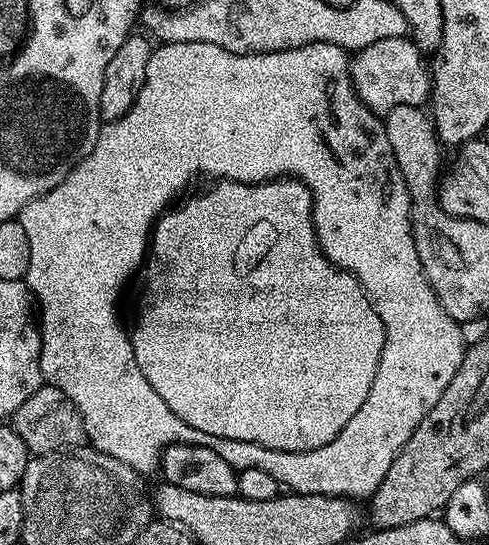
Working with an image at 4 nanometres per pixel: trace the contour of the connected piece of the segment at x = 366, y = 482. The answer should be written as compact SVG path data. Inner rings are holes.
M167 42L155 45L150 52L144 88L140 88L140 96L136 96L132 108L128 108L128 112L124 116L120 116L120 120L107 122L103 125L102 129L98 131L94 151L85 160L78 163L74 167L74 171L60 185L52 188L52 192L32 200L23 208L20 221L30 245L28 285L33 301L40 311L40 333L42 336L40 368L42 376L49 385L60 388L60 392L64 392L64 396L68 396L68 400L72 400L72 404L82 417L89 445L93 446L94 449L128 464L133 470L146 476L149 475L149 470L157 471L159 469L162 452L166 447L174 446L177 442L187 442L204 448L212 448L212 452L224 456L224 460L228 460L228 464L232 464L232 468L236 471L244 468L261 468L262 471L276 476L276 480L287 491L296 494L319 494L332 498L347 498L349 500L362 498L362 500L366 500L376 492L376 488L384 480L384 476L388 476L388 468L392 468L392 460L396 460L396 456L404 448L404 444L408 444L412 432L416 432L416 428L420 428L420 420L424 420L424 416L428 416L428 412L432 412L432 408L436 408L436 400L440 400L440 396L444 396L444 388L448 388L452 376L456 376L462 363L462 357L466 354L468 342L467 339L462 339L463 327L455 318L448 316L448 312L444 312L434 287L424 276L420 256L416 256L416 240L410 231L408 184L404 184L404 176L400 174L400 164L396 164L396 155L392 152L392 144L388 144L385 121L358 99L358 93L354 90L354 81L350 79L351 61L351 55L347 51L341 50L336 44L328 44L327 42L313 42L300 48L277 50L267 54L235 54L233 56L216 44L204 44L203 42ZM287 176L297 178L312 192L314 231L324 256L333 266L339 266L341 270L346 270L353 278L357 278L386 329L384 352L376 376L372 380L368 400L364 400L364 404L360 404L360 412L356 412L356 416L352 416L352 420L348 420L348 424L340 432L340 436L336 436L336 440L324 444L324 448L316 448L307 454L289 454L279 450L269 450L251 442L224 440L216 436L208 436L208 432L200 432L196 428L184 424L184 420L180 420L180 416L176 416L176 412L172 412L172 408L168 408L168 404L164 404L164 400L160 400L160 396L156 396L156 388L152 388L152 384L148 384L148 380L144 380L144 372L140 372L140 368L136 368L130 335L125 329L122 331L122 326L118 323L118 310L114 307L114 301L117 300L122 285L129 280L130 273L137 266L139 269L143 265L144 259L147 257L148 239L150 231L154 229L156 219L183 193L181 190L193 178L202 177L210 178L206 180L225 180L228 182L270 182L274 178Z

